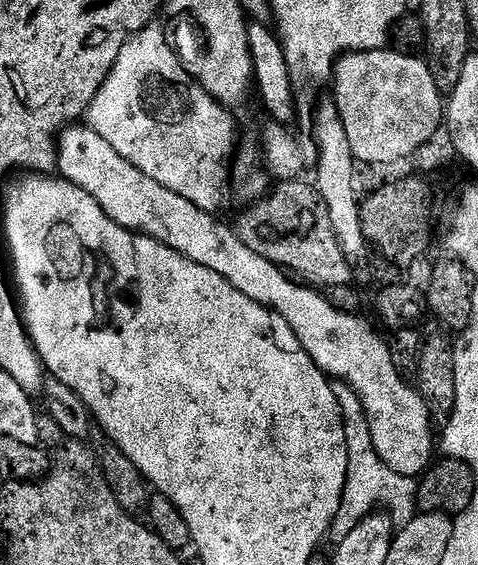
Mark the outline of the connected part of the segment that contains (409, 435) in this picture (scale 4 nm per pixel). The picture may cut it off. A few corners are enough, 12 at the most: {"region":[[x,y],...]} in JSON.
{"region":[[69,126],[59,175],[118,226],[222,274],[358,394],[374,450],[433,463],[432,417],[359,315]]}

